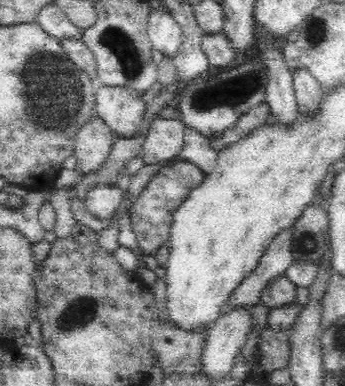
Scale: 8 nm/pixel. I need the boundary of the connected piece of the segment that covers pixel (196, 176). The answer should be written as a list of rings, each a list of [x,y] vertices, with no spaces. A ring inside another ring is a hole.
[[[180,160],[175,164],[162,166],[140,189],[136,197],[131,198],[125,212],[130,217],[130,227],[136,235],[136,241],[145,254],[152,256],[160,243],[167,242],[169,229],[175,213],[190,191],[202,183],[204,174],[194,164]]]

